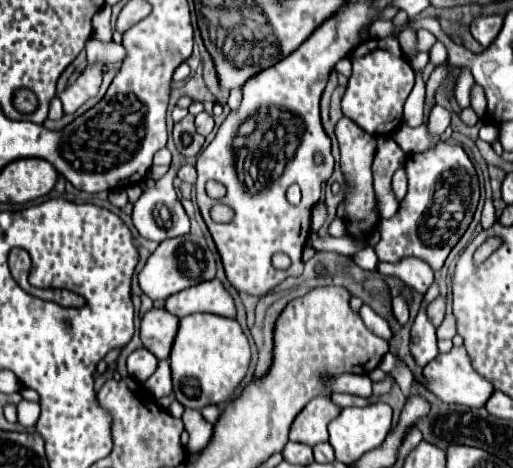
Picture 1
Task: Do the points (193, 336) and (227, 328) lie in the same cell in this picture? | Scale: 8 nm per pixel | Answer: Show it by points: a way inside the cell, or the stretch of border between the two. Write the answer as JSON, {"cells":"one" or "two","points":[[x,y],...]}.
{"cells":"one","points":[[221,332]]}

